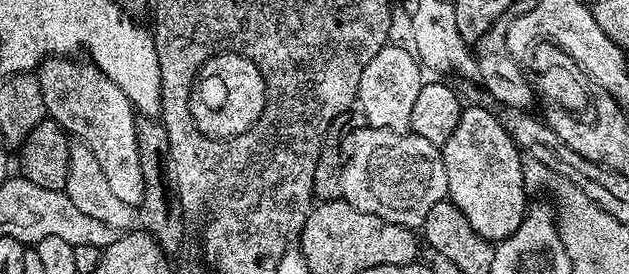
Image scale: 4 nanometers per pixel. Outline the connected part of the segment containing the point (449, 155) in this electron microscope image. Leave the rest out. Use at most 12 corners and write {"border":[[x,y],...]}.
{"border":[[471,105],[441,146],[447,197],[485,240],[529,212],[502,120]]}

